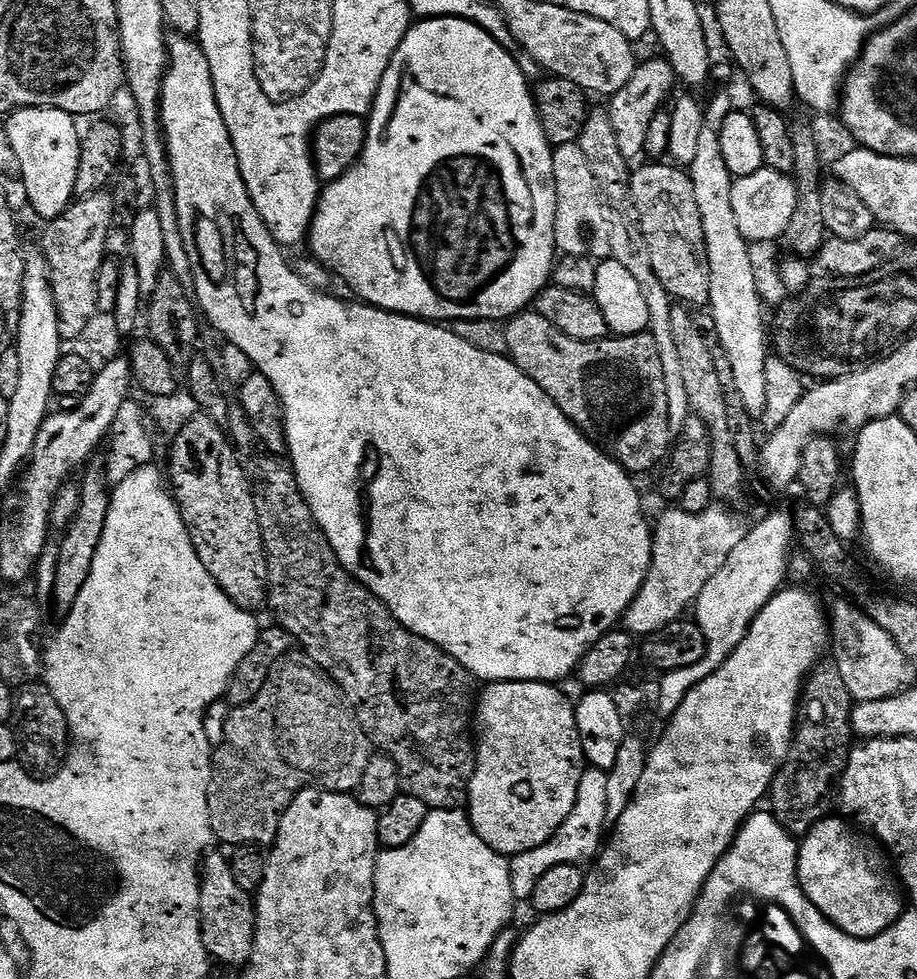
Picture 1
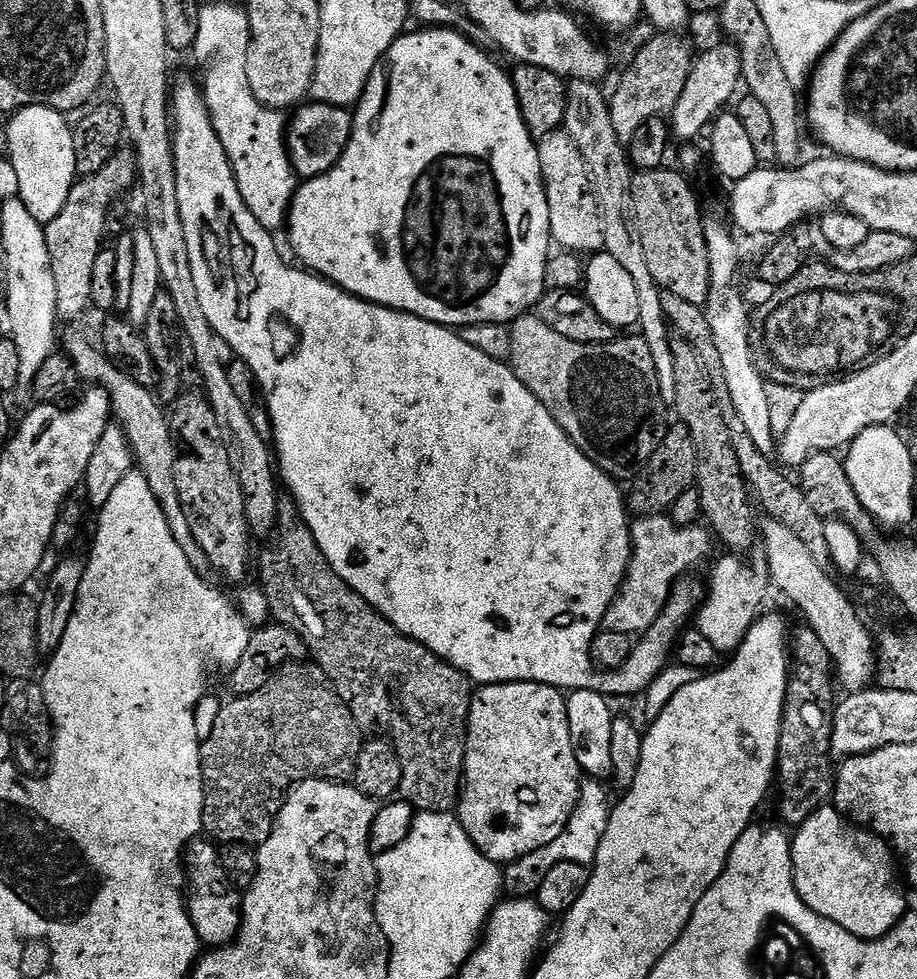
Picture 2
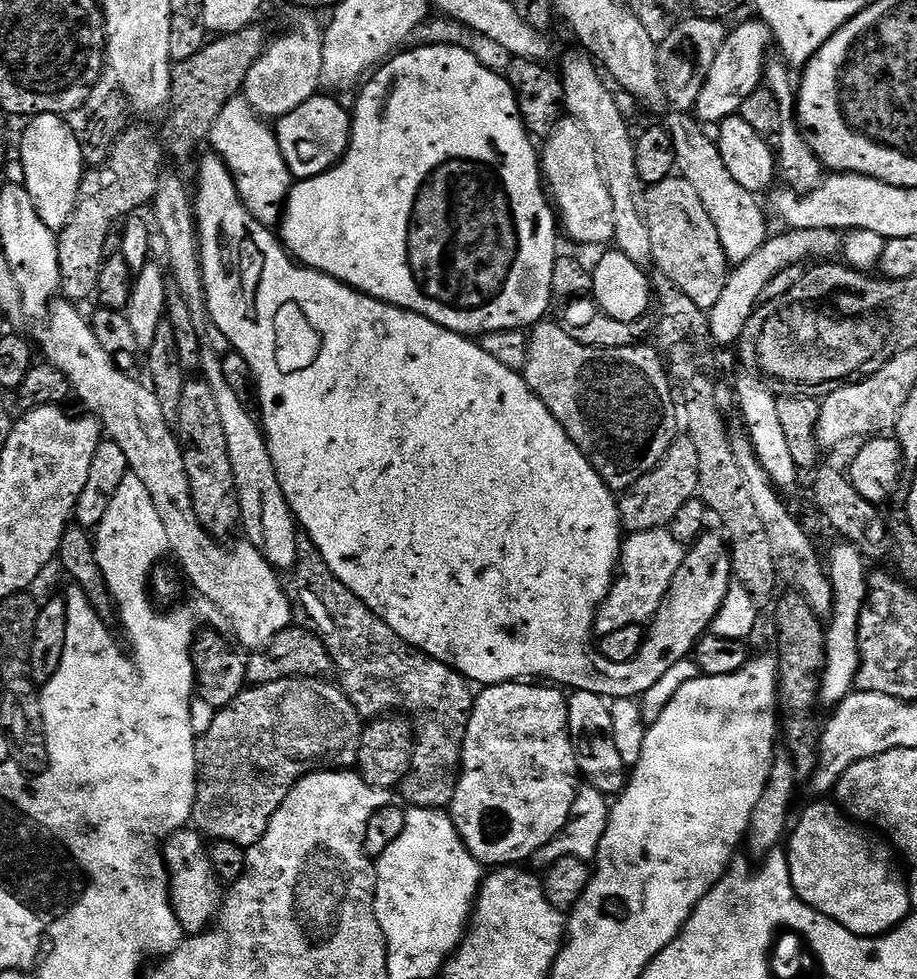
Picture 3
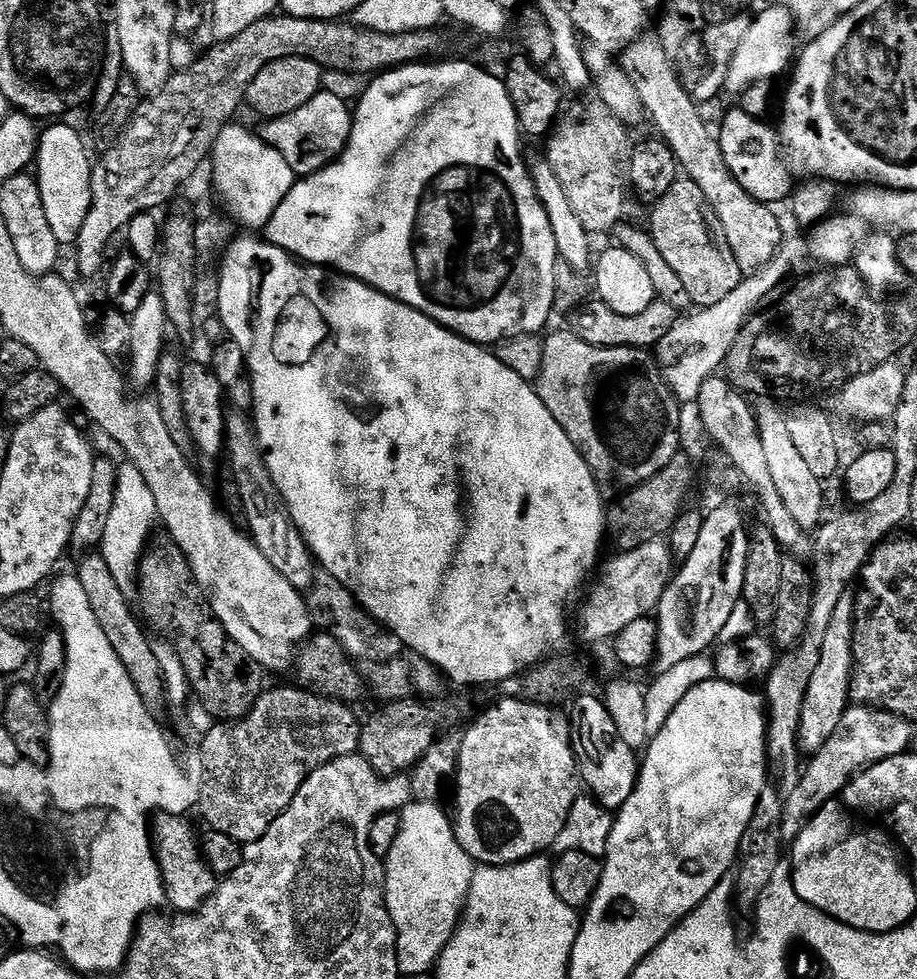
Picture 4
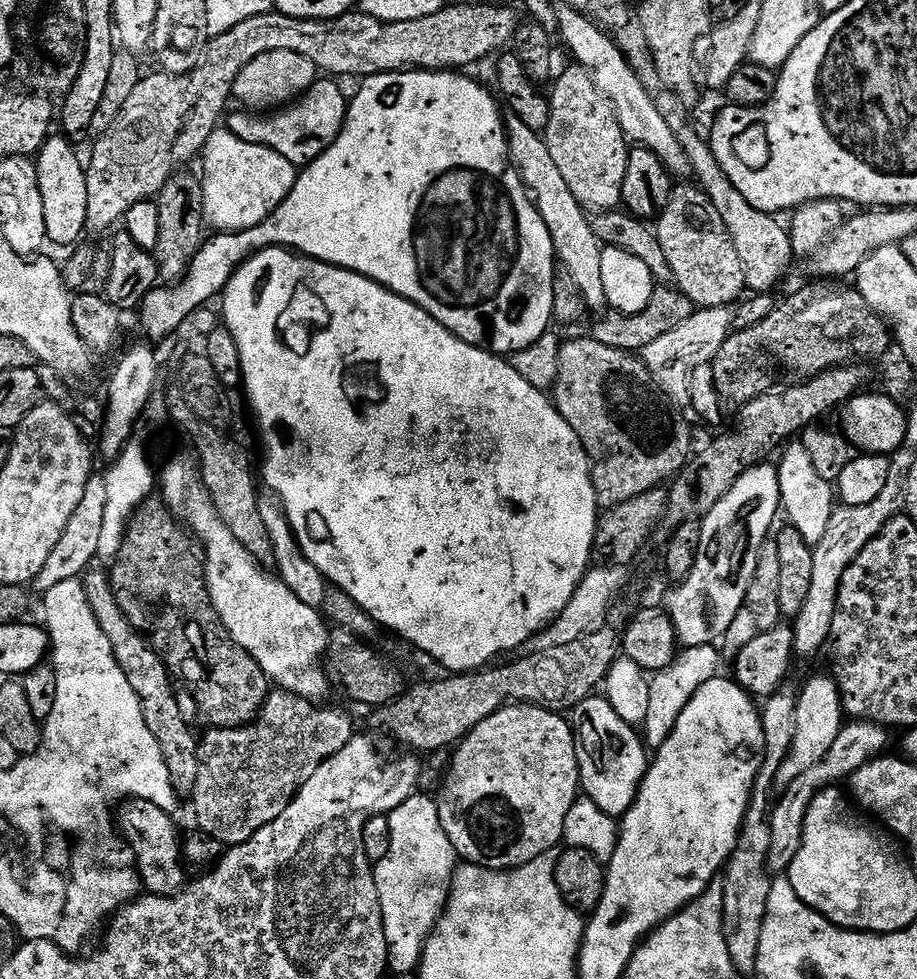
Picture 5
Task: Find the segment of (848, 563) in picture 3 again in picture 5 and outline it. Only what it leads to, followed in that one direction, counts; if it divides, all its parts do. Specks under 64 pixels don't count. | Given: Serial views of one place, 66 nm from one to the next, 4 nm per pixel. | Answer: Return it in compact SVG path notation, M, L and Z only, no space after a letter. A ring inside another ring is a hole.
M812 676L804 684L804 689L799 689L796 697L796 710L794 712L794 740L788 757L782 762L778 770L777 785L783 786L794 782L798 774L806 774L814 762L822 762L830 746L834 746L834 738L844 729L846 713L840 701L840 687L836 684L835 676Z

